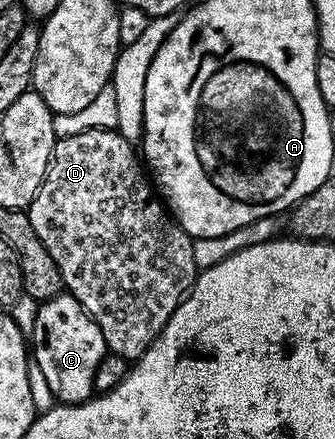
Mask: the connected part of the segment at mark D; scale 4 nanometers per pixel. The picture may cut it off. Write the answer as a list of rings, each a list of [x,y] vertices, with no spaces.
[[[115,129],[87,130],[74,136],[57,138],[52,149],[44,183],[41,184],[40,191],[34,196],[32,203],[26,207],[26,213],[30,224],[34,224],[34,232],[38,232],[38,240],[42,240],[42,244],[46,244],[46,252],[50,252],[50,256],[54,256],[54,264],[58,264],[58,272],[62,272],[64,290],[73,294],[84,305],[84,311],[98,324],[104,337],[105,347],[111,353],[127,360],[141,358],[146,352],[146,348],[150,348],[150,344],[162,332],[162,328],[166,328],[166,324],[172,313],[178,308],[181,298],[191,290],[198,271],[194,264],[193,239],[189,238],[180,223],[166,209],[165,203],[158,197],[157,191],[142,165],[142,158],[137,147],[133,143],[127,142]]]

